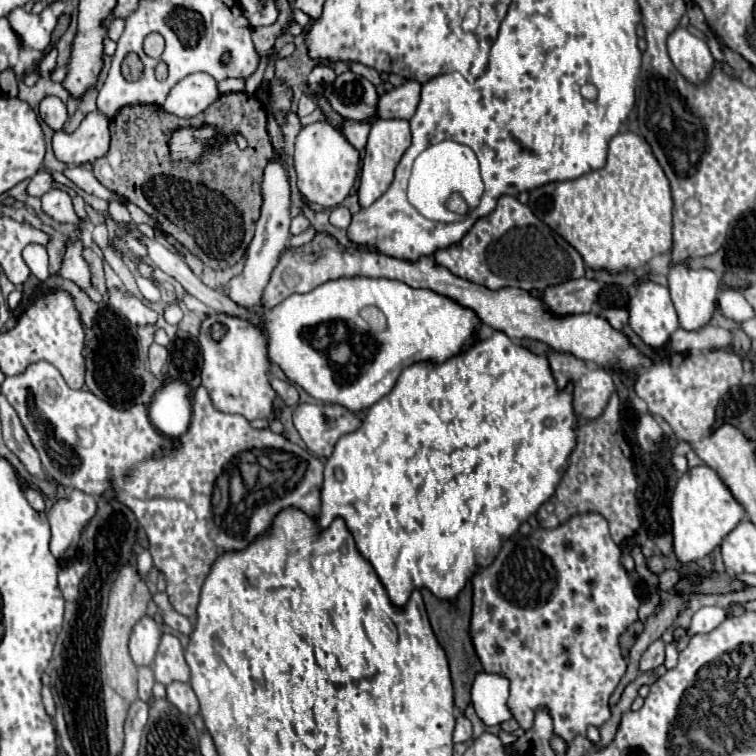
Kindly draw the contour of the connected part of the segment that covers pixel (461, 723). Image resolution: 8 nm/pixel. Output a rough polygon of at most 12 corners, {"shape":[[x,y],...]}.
{"shape":[[459,715],[453,741],[465,743],[471,739],[471,721]]}

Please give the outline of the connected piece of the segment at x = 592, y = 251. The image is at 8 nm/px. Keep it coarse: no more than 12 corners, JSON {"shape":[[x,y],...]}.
{"shape":[[649,143],[529,193],[591,269],[672,247],[673,199]]}

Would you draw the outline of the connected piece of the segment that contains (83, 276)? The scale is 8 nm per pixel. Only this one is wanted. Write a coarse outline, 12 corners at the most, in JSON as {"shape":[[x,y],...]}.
{"shape":[[65,249],[59,275],[73,281],[95,303],[91,281],[83,249]]}

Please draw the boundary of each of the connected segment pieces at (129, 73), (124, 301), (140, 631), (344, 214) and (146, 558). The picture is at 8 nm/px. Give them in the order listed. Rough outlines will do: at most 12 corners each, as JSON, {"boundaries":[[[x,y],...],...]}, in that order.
{"boundaries":[[[127,55],[123,61],[123,75],[139,79],[137,55]],[[109,289],[109,301],[133,323],[155,325],[157,313],[129,293]],[[151,617],[133,627],[129,653],[135,665],[153,665],[161,631]],[[343,206],[335,207],[330,214],[330,223],[347,229],[351,213]],[[144,549],[137,558],[137,569],[144,580],[152,569],[152,556]]]}

